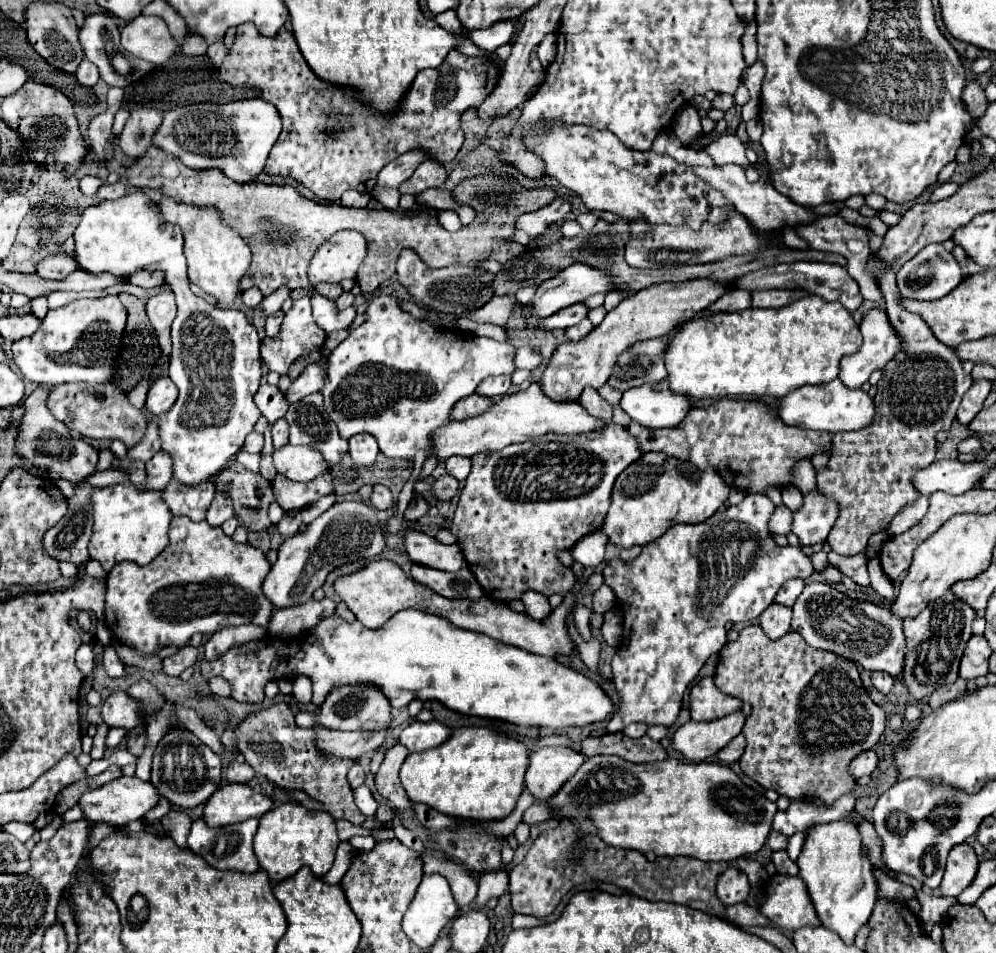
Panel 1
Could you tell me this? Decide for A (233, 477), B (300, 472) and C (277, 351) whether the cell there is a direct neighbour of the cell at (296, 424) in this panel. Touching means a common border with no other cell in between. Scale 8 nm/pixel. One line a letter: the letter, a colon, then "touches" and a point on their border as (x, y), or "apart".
A: apart
B: touches (315, 449)
C: apart

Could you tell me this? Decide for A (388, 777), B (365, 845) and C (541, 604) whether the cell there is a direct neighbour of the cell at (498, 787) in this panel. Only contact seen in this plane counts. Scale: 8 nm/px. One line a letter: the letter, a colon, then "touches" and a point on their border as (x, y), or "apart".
A: touches (401, 782)
B: apart
C: apart

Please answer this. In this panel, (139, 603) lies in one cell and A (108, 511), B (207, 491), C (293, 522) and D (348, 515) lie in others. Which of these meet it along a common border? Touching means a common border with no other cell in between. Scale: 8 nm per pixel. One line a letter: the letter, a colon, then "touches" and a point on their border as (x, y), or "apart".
A: touches (152, 559)
B: touches (189, 518)
C: apart
D: touches (263, 590)

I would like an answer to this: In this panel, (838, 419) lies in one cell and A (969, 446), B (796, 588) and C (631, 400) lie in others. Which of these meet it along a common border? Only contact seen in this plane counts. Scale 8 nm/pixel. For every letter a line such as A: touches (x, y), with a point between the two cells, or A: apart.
A: apart
B: apart
C: apart

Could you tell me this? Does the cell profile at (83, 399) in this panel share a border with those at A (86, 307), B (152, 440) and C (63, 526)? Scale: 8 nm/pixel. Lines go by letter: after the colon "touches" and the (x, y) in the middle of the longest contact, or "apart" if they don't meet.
A: touches (80, 382)
B: touches (142, 439)
C: apart

